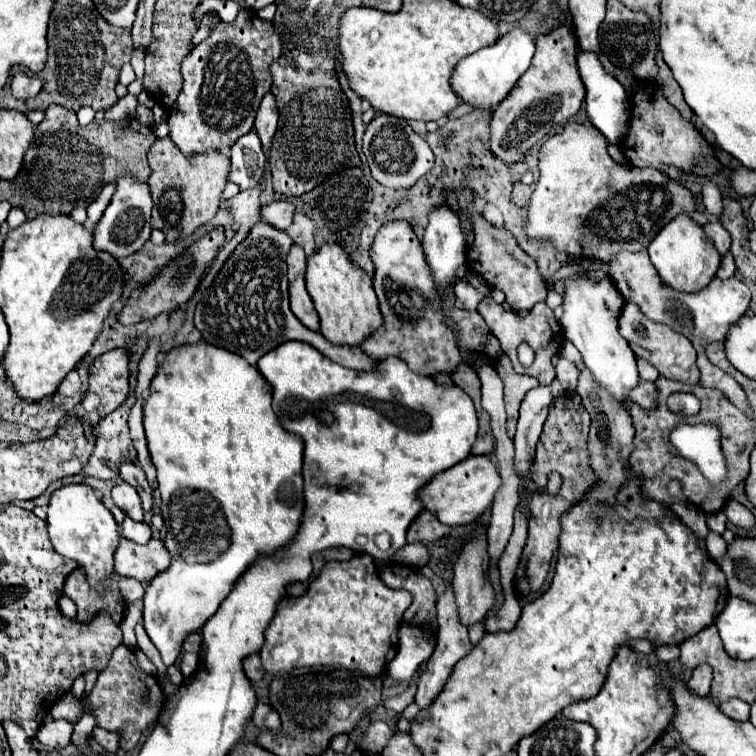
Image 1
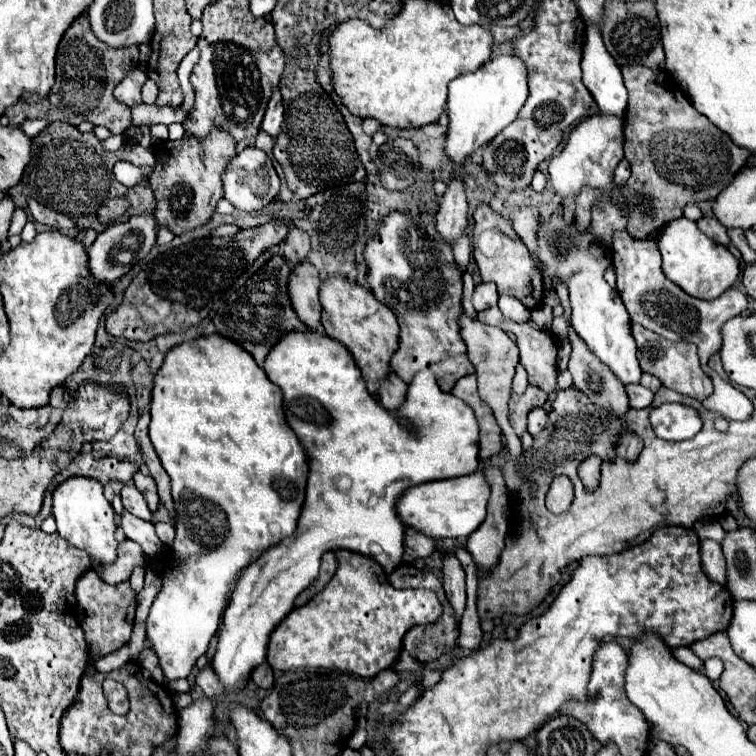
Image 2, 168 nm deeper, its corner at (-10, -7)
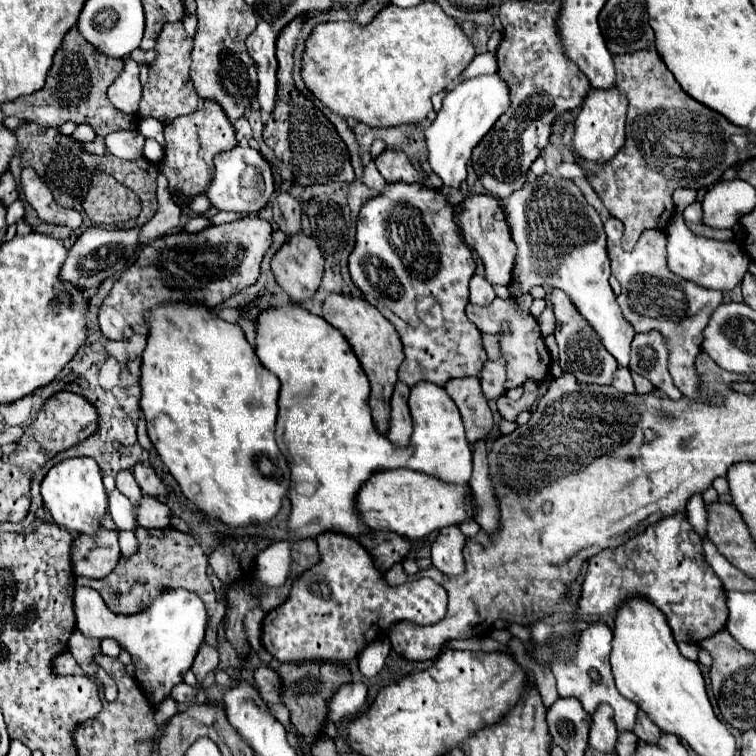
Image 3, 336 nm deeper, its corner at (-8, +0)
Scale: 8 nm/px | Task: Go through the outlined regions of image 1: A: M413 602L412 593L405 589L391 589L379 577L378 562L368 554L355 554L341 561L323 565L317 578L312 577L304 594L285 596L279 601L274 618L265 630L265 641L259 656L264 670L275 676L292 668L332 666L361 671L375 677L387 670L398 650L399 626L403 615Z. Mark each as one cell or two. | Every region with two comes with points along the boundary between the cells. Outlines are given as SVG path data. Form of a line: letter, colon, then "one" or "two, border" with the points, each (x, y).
A: one

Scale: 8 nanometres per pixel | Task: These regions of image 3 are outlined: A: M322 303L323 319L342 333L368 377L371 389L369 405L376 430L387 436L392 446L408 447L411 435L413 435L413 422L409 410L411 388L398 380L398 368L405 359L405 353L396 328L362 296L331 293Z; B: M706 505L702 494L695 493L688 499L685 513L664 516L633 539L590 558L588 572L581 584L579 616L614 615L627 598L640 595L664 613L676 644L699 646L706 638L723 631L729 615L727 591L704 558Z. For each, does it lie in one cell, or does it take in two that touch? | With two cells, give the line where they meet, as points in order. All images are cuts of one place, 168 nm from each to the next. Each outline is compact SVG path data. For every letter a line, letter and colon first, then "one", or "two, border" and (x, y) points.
A: two, border (399, 380), (394, 385), (393, 393), (390, 397), (390, 420), (387, 435)
B: two, border (685, 513), (688, 522), (703, 537)

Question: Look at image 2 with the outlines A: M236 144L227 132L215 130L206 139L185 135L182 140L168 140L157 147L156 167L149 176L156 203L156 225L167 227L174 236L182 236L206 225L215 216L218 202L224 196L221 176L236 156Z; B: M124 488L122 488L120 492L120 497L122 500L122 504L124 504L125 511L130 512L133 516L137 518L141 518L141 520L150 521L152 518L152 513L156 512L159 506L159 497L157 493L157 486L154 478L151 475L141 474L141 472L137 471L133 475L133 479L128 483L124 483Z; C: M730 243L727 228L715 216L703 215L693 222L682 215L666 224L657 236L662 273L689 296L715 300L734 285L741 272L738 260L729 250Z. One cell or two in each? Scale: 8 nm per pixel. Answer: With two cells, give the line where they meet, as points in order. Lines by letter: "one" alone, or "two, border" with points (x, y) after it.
A: one
B: two, border (132, 480), (135, 487), (142, 494), (147, 507), (152, 512)
C: two, border (696, 222), (697, 227), (708, 237), (722, 246), (728, 247)

